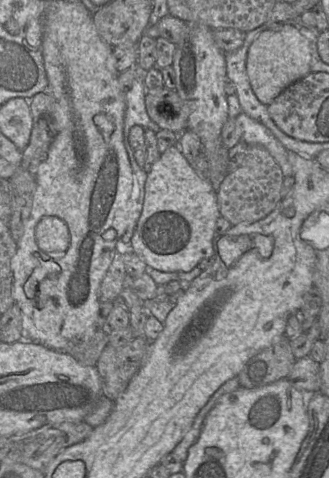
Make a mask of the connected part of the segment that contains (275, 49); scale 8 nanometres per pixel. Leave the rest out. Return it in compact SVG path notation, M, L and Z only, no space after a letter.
M282 25L261 32L249 47L246 59L247 75L257 99L268 106L288 86L309 73L310 43L297 25Z

